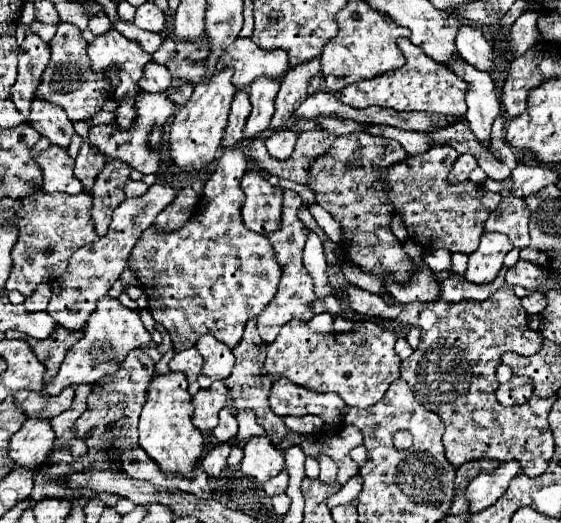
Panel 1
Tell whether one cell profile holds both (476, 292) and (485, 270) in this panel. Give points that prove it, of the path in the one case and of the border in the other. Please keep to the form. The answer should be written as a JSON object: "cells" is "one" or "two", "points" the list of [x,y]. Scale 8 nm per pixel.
{"cells":"two","points":[[464,276],[469,282],[475,283],[476,285],[487,285],[488,283],[495,281],[495,278],[497,278],[500,270],[504,266]]}

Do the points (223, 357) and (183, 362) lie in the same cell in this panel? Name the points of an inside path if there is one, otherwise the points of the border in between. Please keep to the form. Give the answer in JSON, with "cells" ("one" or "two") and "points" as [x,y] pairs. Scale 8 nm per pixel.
{"cells":"two","points":[[195,346],[197,347],[197,350],[199,350],[201,356],[203,357],[202,370],[197,381]]}

